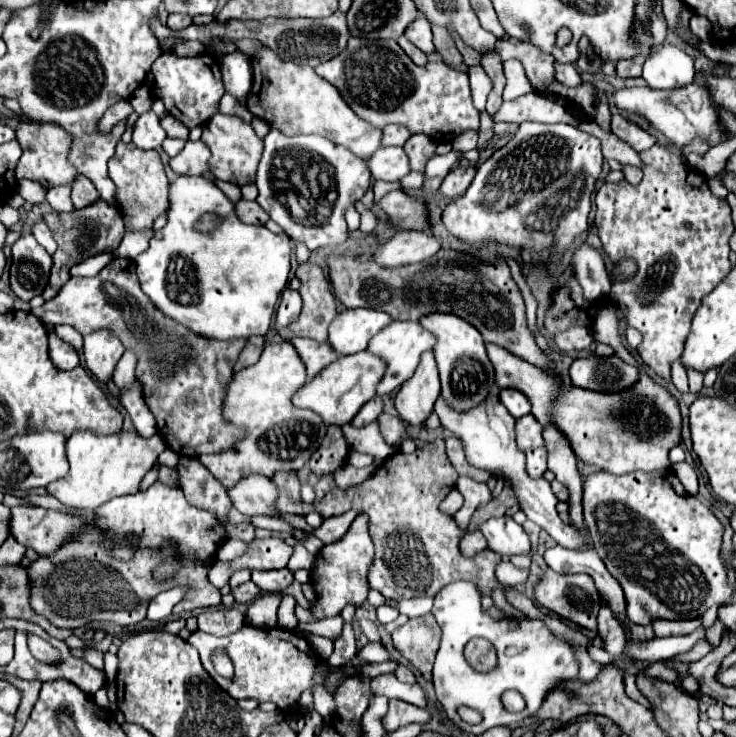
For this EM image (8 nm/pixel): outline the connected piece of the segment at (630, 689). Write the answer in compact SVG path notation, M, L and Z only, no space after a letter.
M624 673L624 685L626 694L634 701L641 703L647 708L651 708L651 704L640 693L636 685L636 675Z

